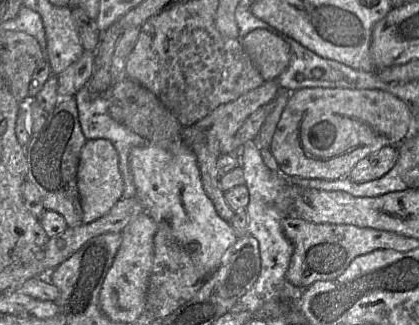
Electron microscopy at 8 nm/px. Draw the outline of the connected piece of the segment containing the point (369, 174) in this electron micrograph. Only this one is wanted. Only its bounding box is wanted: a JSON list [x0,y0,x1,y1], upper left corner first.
[347,146,398,183]

